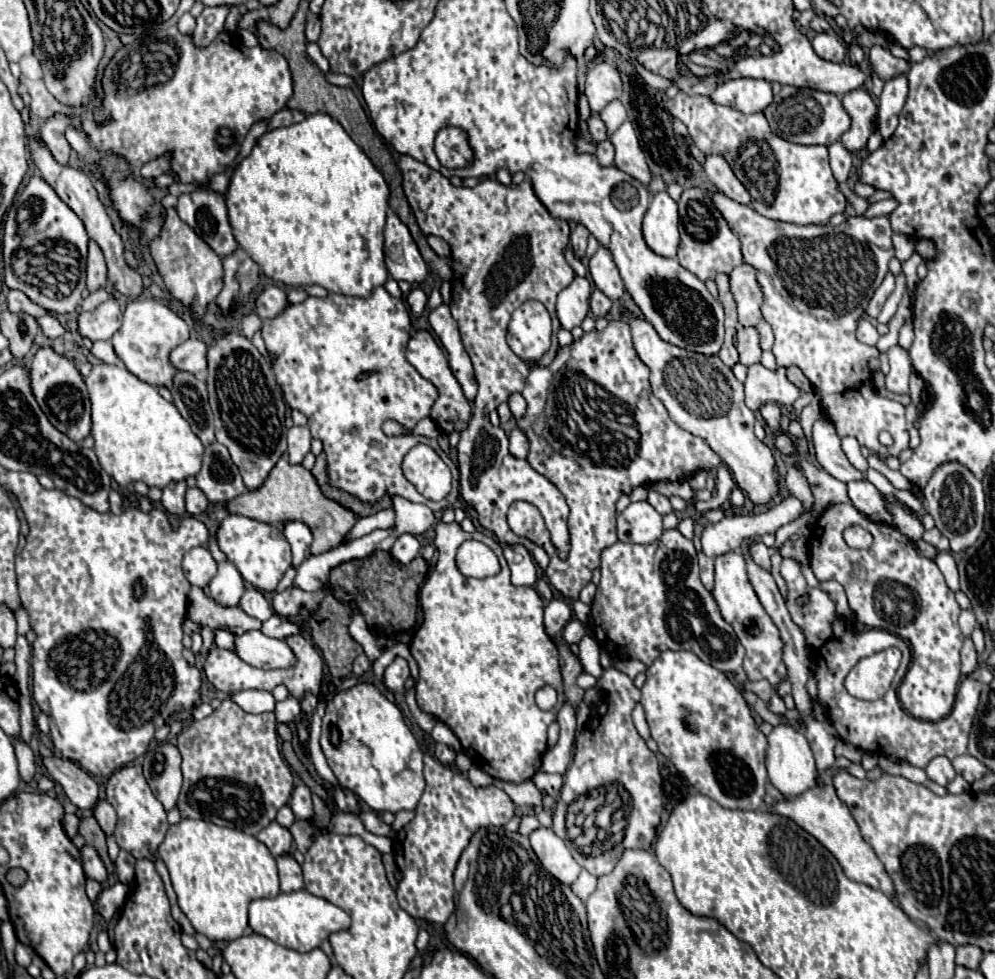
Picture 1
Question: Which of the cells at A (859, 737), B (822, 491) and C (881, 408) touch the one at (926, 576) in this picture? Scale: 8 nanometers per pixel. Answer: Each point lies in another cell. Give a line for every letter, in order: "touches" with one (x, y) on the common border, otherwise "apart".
A: touches (904, 677)
B: touches (831, 504)
C: apart

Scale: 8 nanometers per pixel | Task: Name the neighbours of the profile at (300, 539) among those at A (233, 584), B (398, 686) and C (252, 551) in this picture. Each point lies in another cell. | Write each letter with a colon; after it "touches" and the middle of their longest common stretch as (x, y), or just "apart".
A: apart
B: apart
C: touches (289, 544)

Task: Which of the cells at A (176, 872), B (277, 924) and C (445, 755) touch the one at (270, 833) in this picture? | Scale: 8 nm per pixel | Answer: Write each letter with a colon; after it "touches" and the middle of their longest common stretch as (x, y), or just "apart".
A: touches (265, 846)
B: apart
C: apart

